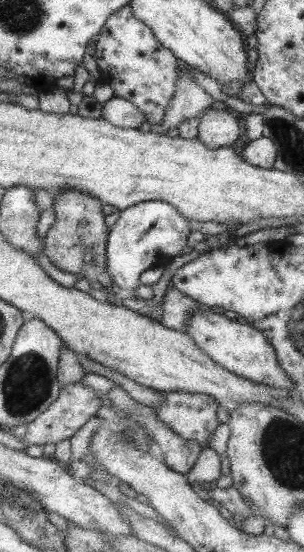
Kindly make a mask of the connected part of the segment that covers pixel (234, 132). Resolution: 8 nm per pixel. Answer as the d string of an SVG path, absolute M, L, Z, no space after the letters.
M206 110L197 126L197 139L208 148L228 147L240 134L240 124L232 113Z

